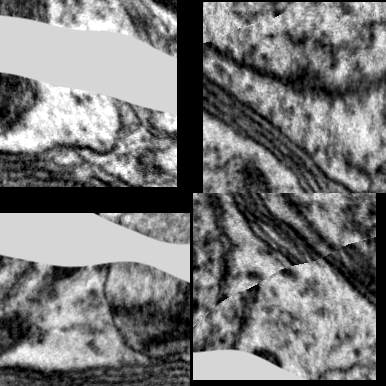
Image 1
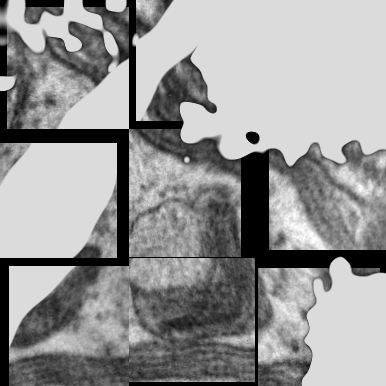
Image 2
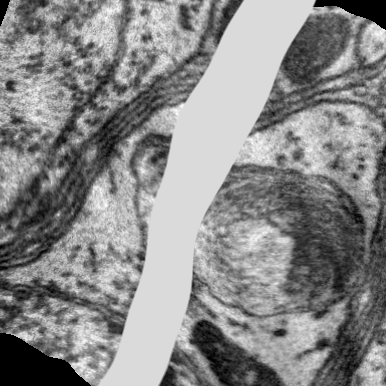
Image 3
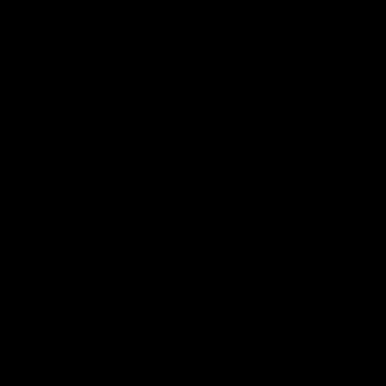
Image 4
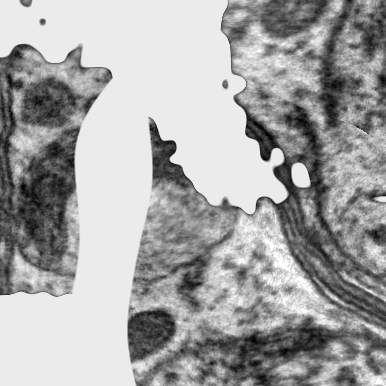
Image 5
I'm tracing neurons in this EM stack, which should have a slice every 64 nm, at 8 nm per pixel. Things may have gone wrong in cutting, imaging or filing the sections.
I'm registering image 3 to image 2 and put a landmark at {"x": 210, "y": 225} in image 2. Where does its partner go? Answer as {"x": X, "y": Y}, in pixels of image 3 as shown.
{"x": 233, "y": 198}

